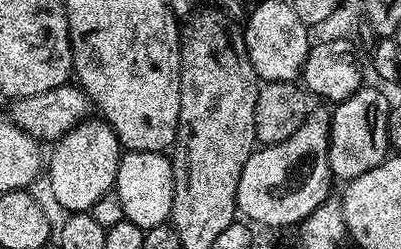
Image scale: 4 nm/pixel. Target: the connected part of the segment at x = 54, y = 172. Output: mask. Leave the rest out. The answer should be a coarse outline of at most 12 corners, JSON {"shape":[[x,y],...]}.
{"shape":[[87,119],[48,157],[57,202],[85,213],[111,192],[123,150]]}

